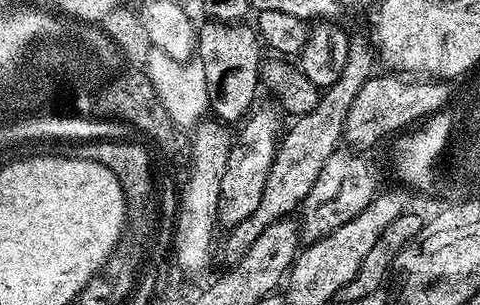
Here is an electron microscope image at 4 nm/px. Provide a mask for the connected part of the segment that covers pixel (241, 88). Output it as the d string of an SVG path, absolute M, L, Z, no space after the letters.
M210 19L204 22L204 25L200 24L197 29L197 53L207 80L207 103L210 112L223 123L242 122L256 104L255 92L261 89L259 34L247 23L227 24Z

